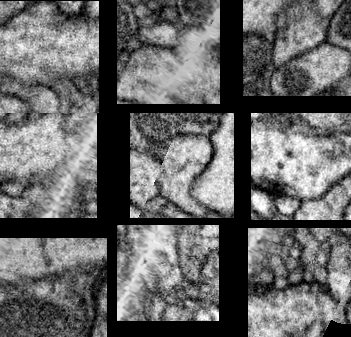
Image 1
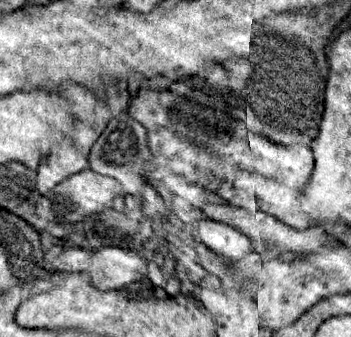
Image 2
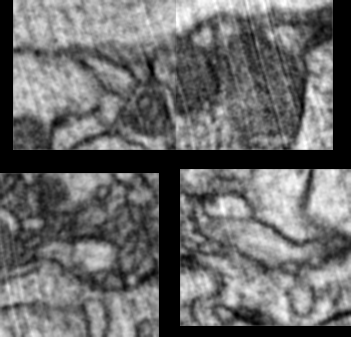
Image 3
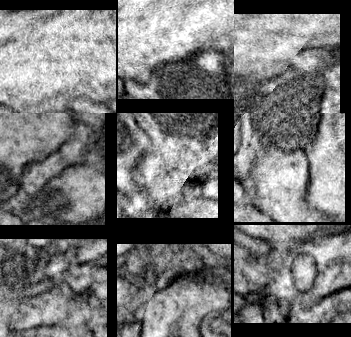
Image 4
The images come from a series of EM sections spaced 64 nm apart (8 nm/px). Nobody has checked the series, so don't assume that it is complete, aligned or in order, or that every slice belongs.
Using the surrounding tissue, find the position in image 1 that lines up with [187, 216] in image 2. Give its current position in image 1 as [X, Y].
[173, 297]

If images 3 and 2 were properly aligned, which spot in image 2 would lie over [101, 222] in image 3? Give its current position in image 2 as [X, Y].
[124, 233]

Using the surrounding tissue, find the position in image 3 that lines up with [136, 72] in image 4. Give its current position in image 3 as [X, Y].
[166, 53]

